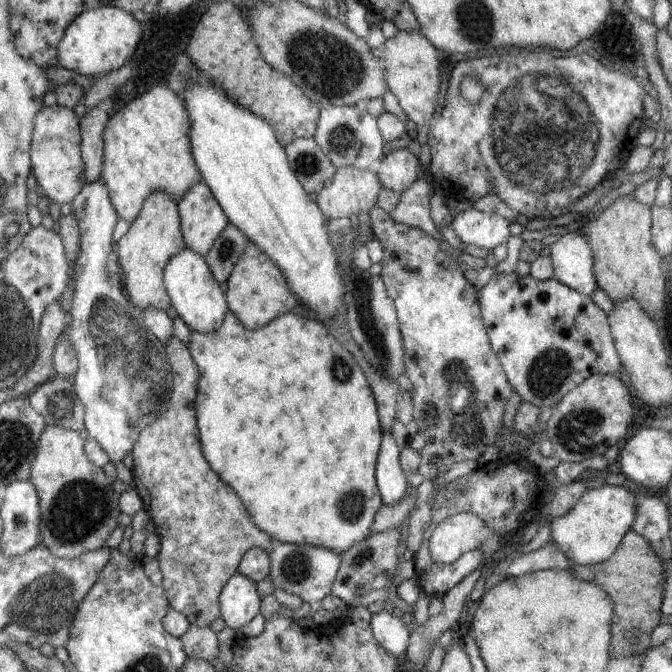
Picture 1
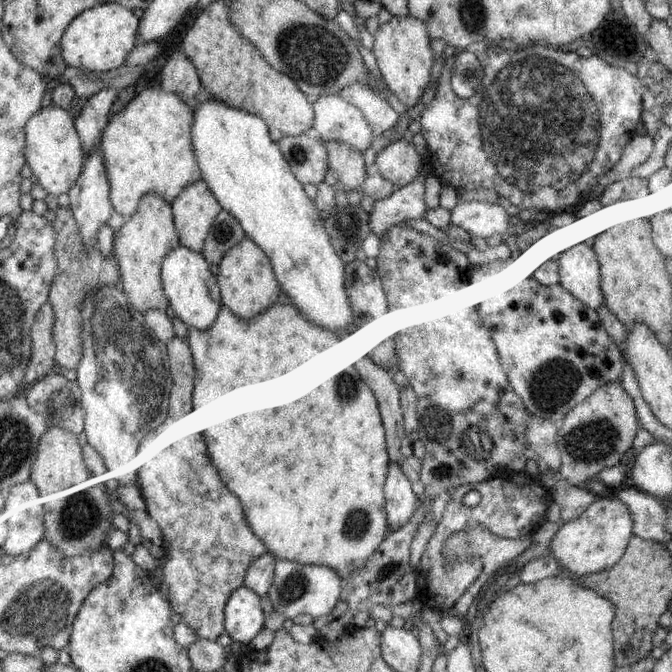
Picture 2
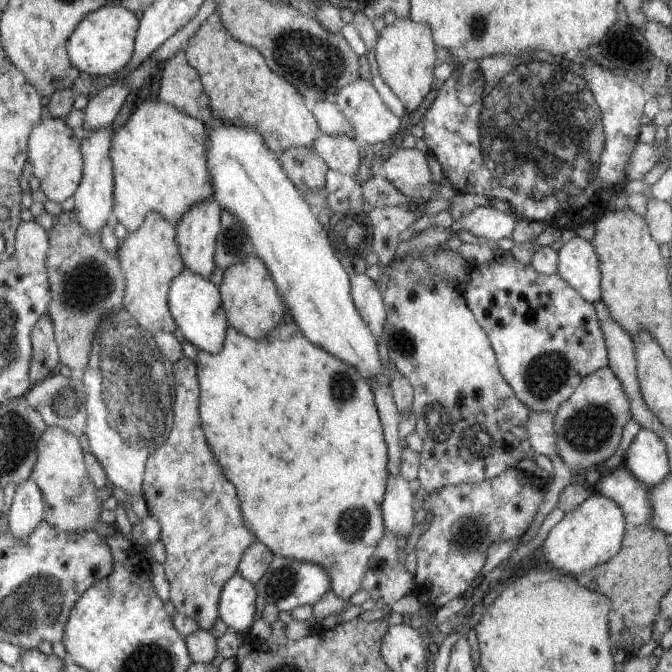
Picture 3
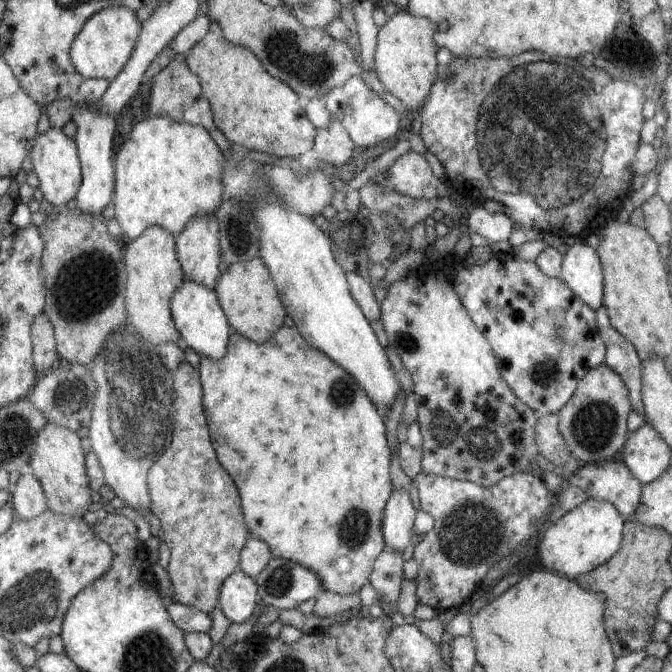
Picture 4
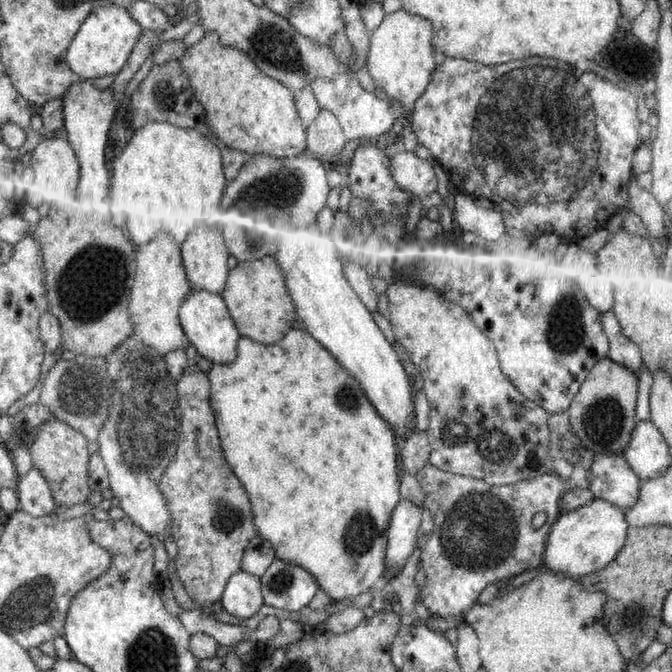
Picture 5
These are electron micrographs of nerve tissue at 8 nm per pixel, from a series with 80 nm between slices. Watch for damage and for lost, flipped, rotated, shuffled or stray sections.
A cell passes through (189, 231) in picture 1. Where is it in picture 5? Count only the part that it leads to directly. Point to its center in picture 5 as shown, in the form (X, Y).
(206, 254)

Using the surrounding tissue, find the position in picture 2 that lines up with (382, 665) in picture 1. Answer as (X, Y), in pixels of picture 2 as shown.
(386, 671)

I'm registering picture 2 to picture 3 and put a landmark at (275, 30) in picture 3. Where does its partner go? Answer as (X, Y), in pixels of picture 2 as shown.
(272, 24)

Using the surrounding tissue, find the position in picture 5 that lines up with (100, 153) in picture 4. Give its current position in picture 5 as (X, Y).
(95, 152)

